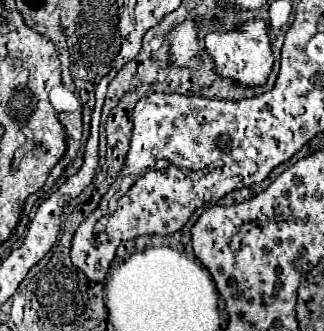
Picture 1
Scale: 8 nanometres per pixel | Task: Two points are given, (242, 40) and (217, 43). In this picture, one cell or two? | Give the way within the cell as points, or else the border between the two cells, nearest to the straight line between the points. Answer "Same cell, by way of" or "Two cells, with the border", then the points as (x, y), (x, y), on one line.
Same cell, by way of (226, 41)

